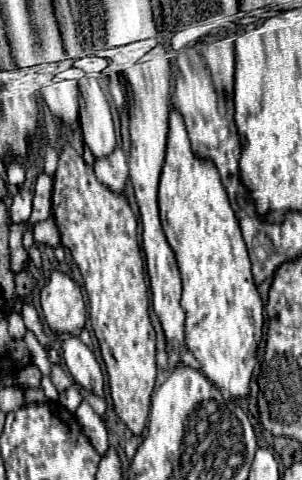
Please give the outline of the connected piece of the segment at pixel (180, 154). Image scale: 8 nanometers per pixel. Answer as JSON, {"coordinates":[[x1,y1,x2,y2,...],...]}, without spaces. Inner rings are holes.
{"coordinates":[[170,112,166,162,158,190,160,220,182,276,182,308,186,312,186,346,200,364,200,372,232,398,250,394,252,370,262,340,264,304,254,286,250,258,230,208,216,166,198,160,190,150,184,120]]}

